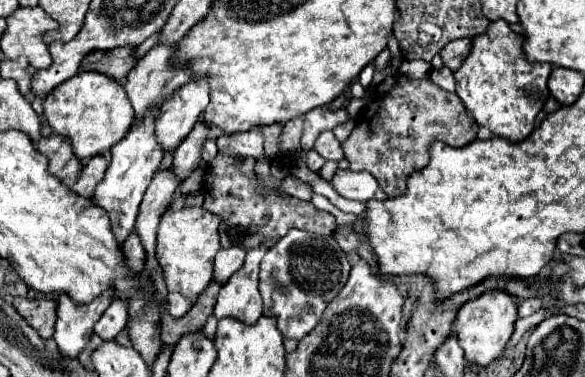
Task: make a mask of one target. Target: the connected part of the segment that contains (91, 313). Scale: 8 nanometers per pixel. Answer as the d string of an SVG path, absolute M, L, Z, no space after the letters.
M112 289L104 291L102 295L98 295L98 299L90 301L86 305L74 303L68 293L58 295L58 321L56 321L54 339L56 339L62 355L78 357L78 353L90 341L94 323L108 309L112 299L114 299Z

